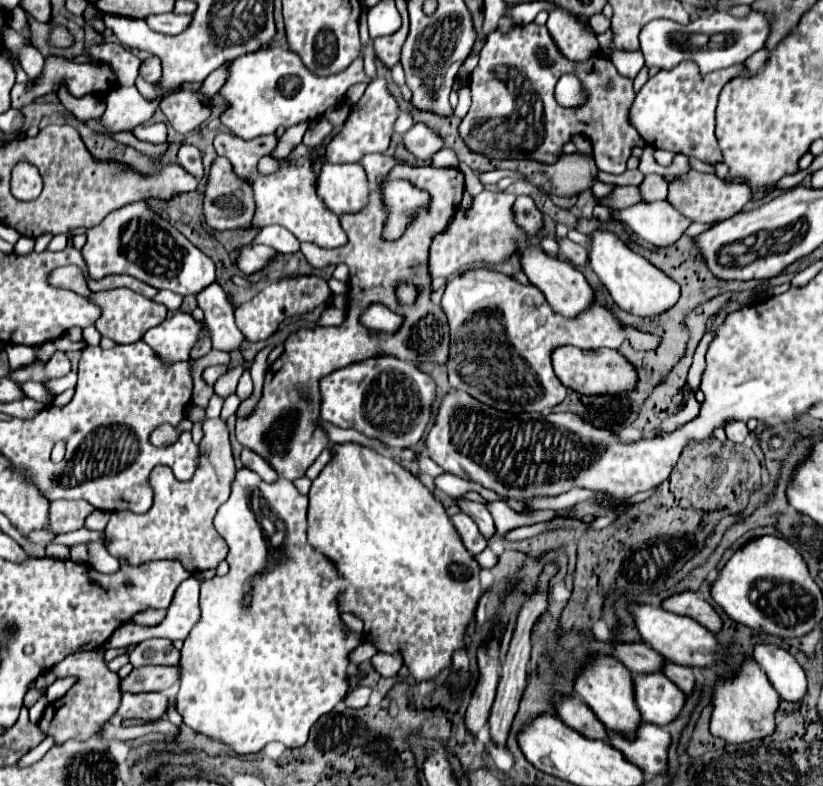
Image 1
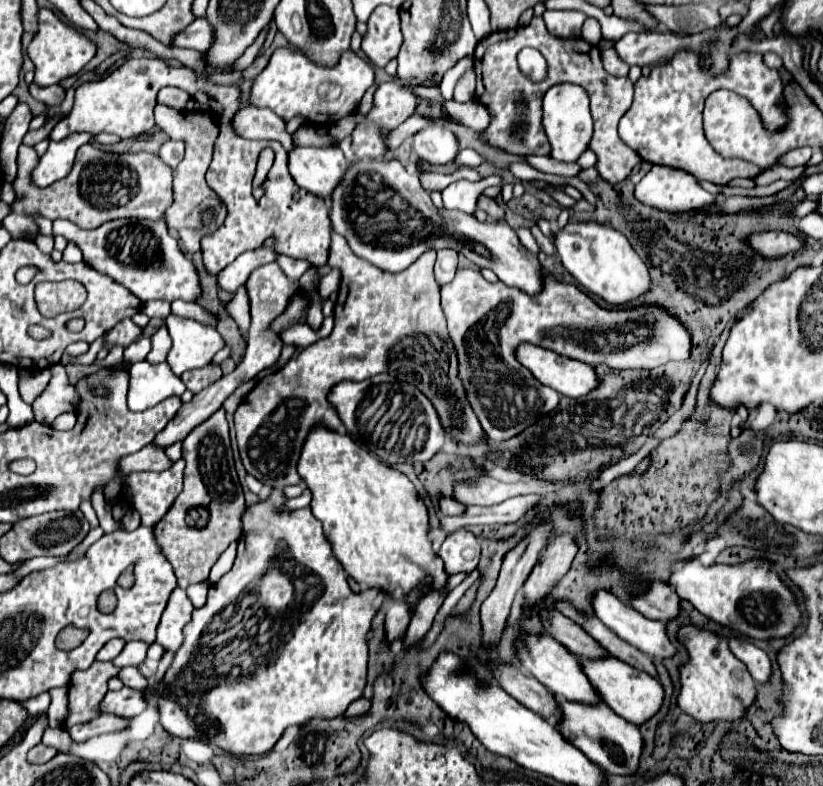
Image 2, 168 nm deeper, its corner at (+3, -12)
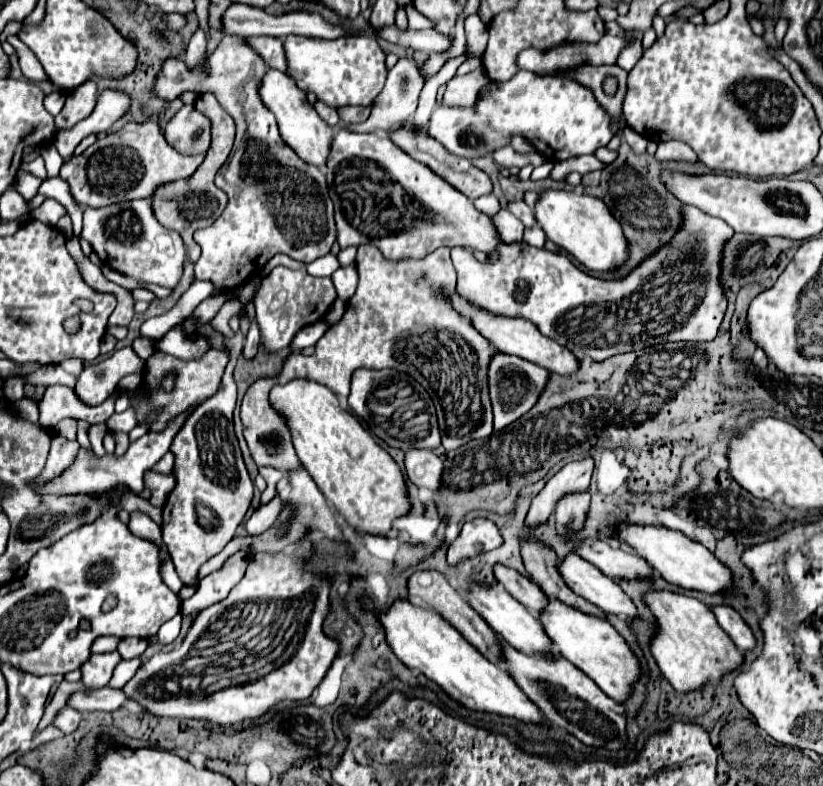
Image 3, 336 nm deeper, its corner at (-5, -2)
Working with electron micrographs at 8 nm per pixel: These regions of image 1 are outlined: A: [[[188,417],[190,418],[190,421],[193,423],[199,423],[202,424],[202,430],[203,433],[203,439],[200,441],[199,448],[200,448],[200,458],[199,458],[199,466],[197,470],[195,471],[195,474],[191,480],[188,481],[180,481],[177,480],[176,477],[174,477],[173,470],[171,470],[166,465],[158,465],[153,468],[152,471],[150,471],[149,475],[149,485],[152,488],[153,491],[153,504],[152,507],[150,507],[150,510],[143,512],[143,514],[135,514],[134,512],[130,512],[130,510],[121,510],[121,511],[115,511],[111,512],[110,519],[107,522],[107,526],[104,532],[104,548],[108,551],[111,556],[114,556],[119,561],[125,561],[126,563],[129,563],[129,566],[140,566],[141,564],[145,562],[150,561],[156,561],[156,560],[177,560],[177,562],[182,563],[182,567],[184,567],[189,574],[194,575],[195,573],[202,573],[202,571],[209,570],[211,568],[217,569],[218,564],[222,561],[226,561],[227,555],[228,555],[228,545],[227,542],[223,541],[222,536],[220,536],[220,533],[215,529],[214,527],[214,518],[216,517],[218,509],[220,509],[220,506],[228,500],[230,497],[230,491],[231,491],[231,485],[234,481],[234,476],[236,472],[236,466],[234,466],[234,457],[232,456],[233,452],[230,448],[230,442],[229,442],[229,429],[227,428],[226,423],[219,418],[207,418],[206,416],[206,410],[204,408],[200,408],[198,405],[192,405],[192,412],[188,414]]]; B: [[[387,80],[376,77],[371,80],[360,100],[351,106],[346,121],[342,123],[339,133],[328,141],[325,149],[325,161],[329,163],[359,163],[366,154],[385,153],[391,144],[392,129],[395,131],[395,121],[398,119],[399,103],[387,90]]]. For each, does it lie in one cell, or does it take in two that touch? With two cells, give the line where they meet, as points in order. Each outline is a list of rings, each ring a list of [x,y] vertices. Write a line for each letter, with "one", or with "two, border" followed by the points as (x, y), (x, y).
A: one
B: one

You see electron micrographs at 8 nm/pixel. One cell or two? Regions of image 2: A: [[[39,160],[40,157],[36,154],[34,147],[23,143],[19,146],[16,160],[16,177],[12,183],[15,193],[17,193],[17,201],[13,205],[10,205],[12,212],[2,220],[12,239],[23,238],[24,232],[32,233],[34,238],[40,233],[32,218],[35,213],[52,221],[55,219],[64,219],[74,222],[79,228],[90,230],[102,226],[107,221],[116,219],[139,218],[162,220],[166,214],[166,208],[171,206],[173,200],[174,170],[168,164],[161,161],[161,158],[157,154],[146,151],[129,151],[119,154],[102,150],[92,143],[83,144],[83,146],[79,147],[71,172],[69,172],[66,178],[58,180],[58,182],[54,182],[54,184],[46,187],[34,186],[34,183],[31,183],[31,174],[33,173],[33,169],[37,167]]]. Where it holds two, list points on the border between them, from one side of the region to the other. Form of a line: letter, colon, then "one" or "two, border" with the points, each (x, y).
A: one

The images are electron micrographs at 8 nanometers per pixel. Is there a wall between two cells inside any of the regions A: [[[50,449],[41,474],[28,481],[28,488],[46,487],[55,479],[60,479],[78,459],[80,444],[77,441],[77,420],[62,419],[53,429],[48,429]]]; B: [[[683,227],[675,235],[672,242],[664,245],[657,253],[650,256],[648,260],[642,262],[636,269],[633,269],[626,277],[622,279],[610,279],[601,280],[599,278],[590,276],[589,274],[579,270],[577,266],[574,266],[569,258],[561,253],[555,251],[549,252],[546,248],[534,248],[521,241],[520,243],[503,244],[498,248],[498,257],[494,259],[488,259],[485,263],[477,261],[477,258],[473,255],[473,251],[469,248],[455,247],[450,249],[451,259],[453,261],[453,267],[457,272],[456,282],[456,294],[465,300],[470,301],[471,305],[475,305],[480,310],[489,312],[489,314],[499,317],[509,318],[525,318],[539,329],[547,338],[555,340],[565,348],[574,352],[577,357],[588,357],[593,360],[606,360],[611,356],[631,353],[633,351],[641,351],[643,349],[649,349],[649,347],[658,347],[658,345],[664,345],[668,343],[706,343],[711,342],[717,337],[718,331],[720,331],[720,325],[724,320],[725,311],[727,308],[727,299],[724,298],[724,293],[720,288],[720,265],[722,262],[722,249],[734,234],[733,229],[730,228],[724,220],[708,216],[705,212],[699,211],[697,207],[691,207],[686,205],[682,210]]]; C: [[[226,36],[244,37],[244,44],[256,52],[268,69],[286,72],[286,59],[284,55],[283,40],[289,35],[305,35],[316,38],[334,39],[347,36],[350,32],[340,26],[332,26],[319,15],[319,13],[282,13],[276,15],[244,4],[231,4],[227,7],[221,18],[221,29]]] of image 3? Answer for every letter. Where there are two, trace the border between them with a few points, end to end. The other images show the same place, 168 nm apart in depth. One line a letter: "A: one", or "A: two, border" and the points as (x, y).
A: two, border (52, 430), (68, 439), (76, 440)
B: one
C: two, border (244, 37), (247, 35), (268, 34), (279, 37), (282, 40)

